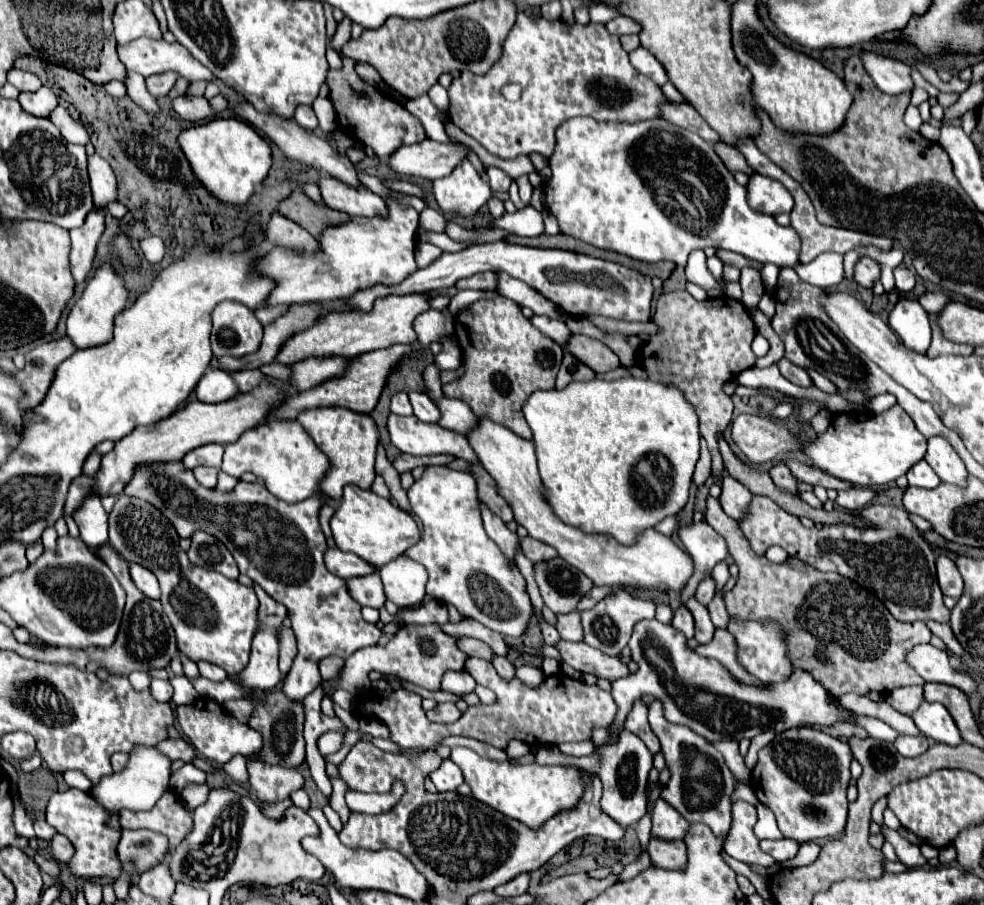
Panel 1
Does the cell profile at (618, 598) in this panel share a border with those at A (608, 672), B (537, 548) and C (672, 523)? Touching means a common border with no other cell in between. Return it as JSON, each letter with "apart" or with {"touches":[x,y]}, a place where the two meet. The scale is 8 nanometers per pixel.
{"A":{"touches":[598,650]},"B":"apart","C":"apart"}

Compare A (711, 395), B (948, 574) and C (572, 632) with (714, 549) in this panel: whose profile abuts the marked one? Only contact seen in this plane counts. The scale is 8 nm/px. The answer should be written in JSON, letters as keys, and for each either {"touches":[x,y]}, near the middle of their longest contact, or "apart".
{"A":"apart","B":"apart","C":"apart"}

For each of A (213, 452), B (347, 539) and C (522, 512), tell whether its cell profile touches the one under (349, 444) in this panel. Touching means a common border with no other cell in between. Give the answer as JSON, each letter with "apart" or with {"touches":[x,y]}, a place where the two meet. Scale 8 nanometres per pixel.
{"A":"apart","B":{"touches":[353,484]},"C":"apart"}

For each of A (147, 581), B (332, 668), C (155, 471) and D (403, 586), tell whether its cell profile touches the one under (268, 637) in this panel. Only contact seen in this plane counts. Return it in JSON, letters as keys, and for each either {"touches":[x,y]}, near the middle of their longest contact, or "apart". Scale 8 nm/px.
{"A":"apart","B":"apart","C":{"touches":[271,597]},"D":"apart"}

